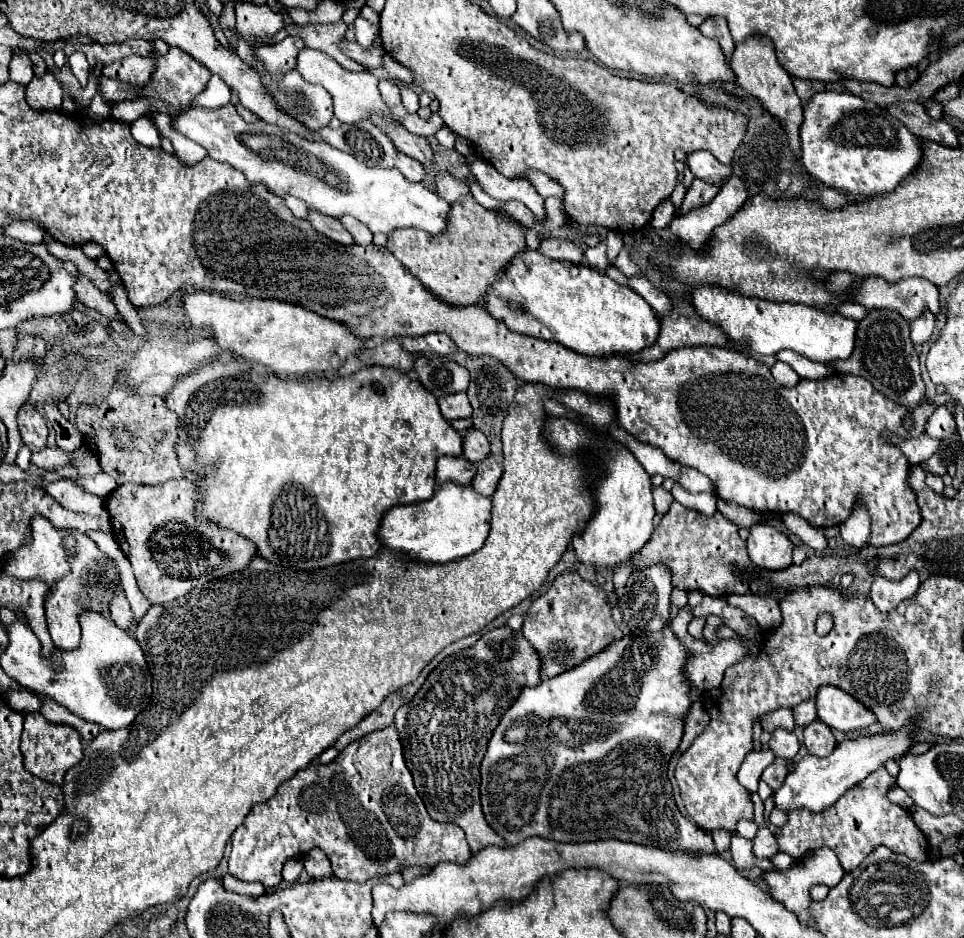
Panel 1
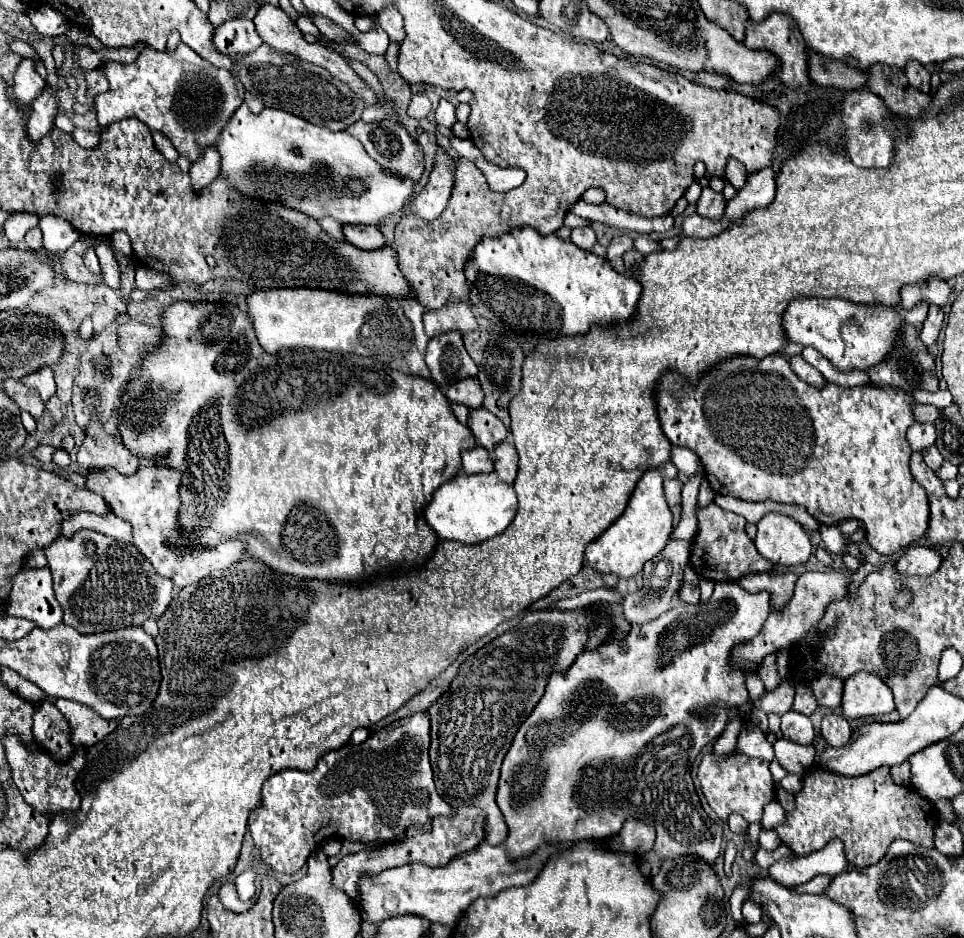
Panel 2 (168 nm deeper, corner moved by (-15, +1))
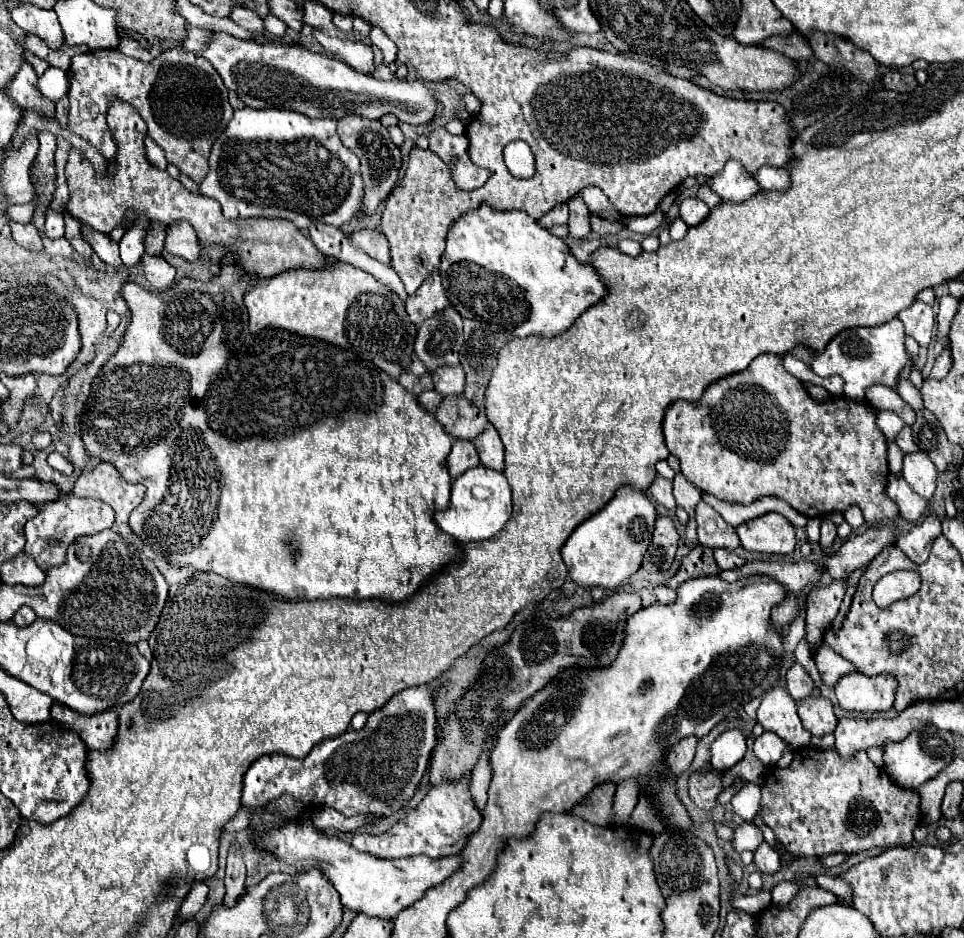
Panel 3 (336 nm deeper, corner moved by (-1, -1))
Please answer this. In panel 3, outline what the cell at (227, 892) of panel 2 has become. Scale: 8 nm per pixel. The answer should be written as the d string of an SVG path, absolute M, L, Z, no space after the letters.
M195 882L193 888L189 890L189 894L185 896L185 902L181 904L181 910L177 916L181 920L189 920L191 916L195 916L207 900L207 892L209 892L209 888L203 882Z

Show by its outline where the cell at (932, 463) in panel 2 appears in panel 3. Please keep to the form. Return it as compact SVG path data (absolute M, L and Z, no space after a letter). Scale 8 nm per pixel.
M905 426L899 434L897 434L897 438L895 438L895 444L903 450L903 452L915 452L917 450L917 446L913 444L913 438L911 438L911 428L909 426Z

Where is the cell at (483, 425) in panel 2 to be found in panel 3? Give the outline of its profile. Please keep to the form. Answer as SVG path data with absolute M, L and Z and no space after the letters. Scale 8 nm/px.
M443 396L435 410L435 420L443 424L445 432L453 438L473 440L487 428L487 416L463 396Z

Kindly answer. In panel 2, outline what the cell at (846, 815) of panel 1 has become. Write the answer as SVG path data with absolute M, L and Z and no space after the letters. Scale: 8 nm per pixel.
M881 766L859 778L835 776L819 768L809 768L803 776L803 788L795 794L795 810L787 814L787 822L777 826L777 834L785 846L797 856L821 850L829 840L839 838L845 844L849 862L863 870L877 864L897 838L909 840L923 848L933 848L937 826L935 806L923 800L913 788L897 786L887 766Z

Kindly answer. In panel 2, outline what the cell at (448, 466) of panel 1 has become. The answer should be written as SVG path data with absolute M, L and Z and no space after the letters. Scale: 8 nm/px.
M477 446L473 450L467 450L467 452L461 452L461 470L465 474L487 474L487 472L493 472L493 460L491 460L491 454Z

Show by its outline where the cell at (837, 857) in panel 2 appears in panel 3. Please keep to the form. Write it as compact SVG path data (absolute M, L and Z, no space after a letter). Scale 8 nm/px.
M763 842L763 844L753 852L753 862L755 862L757 870L763 872L763 874L773 874L773 872L781 870L779 854L777 854L767 842Z

